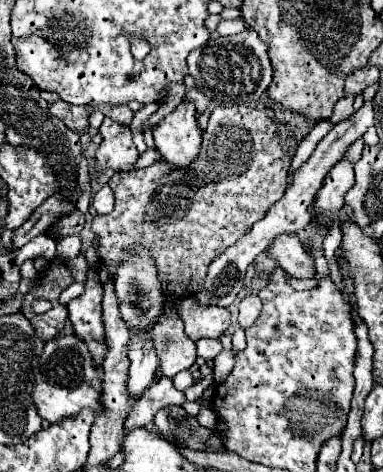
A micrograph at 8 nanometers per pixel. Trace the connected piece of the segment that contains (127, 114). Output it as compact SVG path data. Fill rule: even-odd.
M107 105L107 107L103 109L103 113L105 113L105 115L115 115L115 121L119 121L119 123L123 123L123 125L129 125L131 119L133 119L133 111L131 111L127 105L115 105L115 109Z

